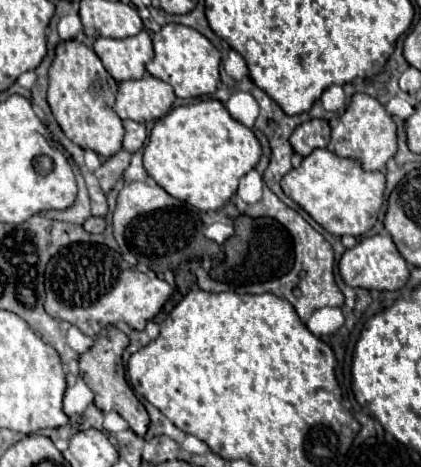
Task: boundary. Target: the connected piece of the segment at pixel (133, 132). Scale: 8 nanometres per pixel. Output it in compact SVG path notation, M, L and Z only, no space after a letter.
M126 119L124 129L126 129L126 133L124 133L124 139L122 139L122 149L128 151L128 153L138 151L144 145L144 139L146 139L146 127L142 123Z

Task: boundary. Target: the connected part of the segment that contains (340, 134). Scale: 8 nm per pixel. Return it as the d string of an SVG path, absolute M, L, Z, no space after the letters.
M356 93L344 115L338 119L338 125L332 129L330 149L338 157L360 163L364 171L384 171L386 161L396 155L396 123L374 97Z

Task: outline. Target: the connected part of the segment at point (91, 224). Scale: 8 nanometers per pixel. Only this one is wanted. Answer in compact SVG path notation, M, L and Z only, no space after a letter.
M88 217L82 227L84 227L88 233L102 233L104 227L106 227L106 223L104 223L102 217Z

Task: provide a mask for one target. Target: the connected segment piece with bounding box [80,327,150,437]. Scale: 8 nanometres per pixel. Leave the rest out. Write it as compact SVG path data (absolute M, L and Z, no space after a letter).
M112 327L106 335L100 335L94 339L94 345L80 357L80 377L84 379L84 383L94 391L94 403L100 411L108 413L108 411L116 411L120 417L124 417L130 425L130 429L136 435L144 435L148 429L148 413L144 409L144 405L136 399L134 391L128 387L126 377L124 377L124 365L122 365L122 351L128 345L128 337Z

